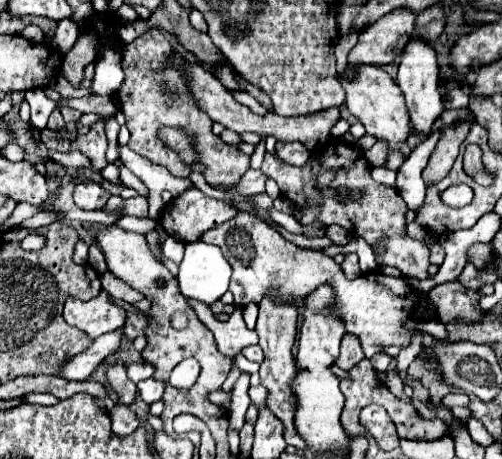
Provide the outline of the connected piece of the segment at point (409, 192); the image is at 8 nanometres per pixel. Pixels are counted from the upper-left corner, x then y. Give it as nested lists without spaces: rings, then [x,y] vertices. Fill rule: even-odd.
[[[437,129],[428,136],[428,140],[424,140],[420,146],[416,146],[412,150],[412,154],[404,160],[404,164],[398,170],[396,188],[410,210],[418,210],[418,206],[422,206],[422,202],[424,202],[426,184],[422,180],[422,170],[426,168],[426,162],[428,162],[430,154],[434,152],[434,146],[439,139],[440,129]]]

